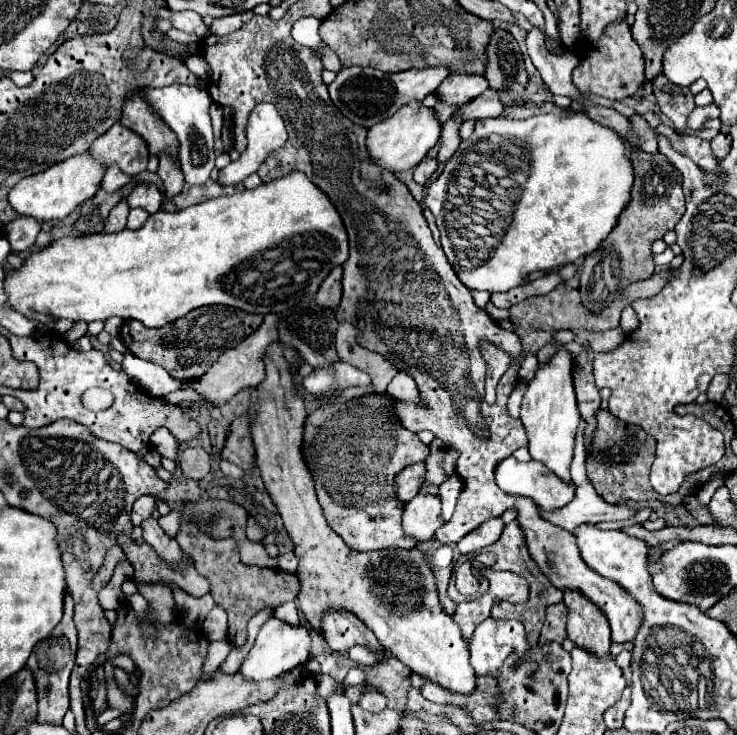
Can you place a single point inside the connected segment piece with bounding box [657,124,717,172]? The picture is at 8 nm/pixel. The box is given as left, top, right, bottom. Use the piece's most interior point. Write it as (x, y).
(699, 151)

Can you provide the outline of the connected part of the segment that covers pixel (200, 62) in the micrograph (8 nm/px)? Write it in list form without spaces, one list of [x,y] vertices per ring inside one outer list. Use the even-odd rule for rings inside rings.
[[[193,56],[193,58],[189,58],[189,60],[185,62],[185,66],[187,66],[195,76],[199,76],[199,78],[205,78],[205,76],[209,74],[209,66],[207,66],[207,62],[205,62],[203,56]]]

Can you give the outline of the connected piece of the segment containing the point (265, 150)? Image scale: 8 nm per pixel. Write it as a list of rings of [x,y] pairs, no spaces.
[[[257,104],[247,124],[247,150],[239,160],[219,170],[217,182],[221,186],[237,186],[249,174],[257,172],[261,162],[287,140],[287,130],[273,104]]]

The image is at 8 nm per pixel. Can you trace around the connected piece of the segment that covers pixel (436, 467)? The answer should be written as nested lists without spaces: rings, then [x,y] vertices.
[[[437,438],[437,440],[433,440],[431,442],[431,454],[429,454],[429,458],[425,460],[425,464],[427,464],[427,474],[425,474],[425,482],[423,484],[437,484],[437,486],[441,486],[443,482],[445,482],[445,474],[443,474],[443,466],[441,466],[441,460],[443,460],[443,456],[445,456],[445,452],[443,452],[443,442]]]

